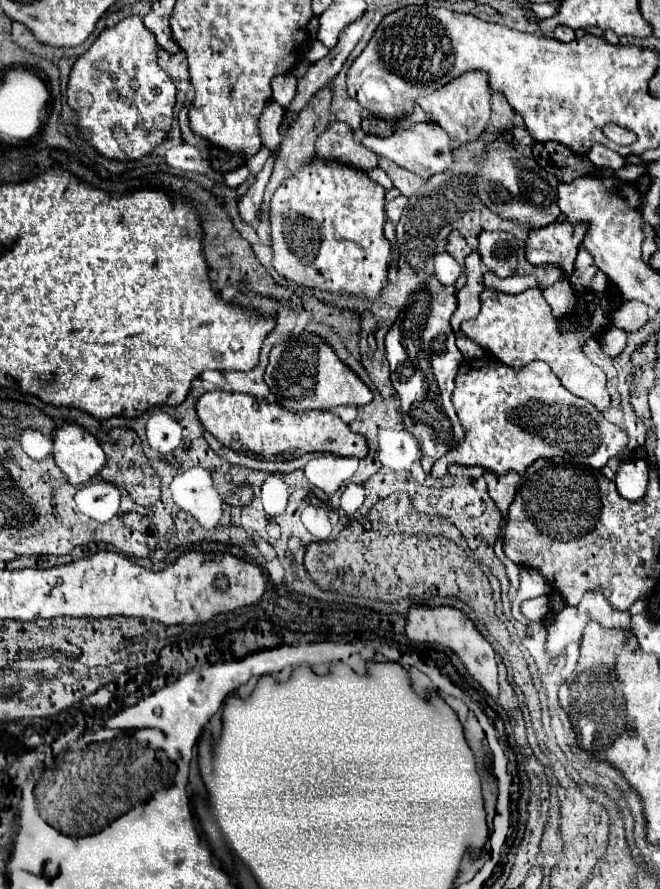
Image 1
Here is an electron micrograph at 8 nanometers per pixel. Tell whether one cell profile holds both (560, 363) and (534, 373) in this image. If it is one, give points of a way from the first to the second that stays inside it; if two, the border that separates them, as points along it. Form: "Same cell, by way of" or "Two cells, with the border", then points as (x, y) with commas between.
Two cells, with the border (508, 366), (516, 371), (521, 371), (531, 362), (542, 360), (551, 367), (555, 376), (559, 377), (563, 388), (568, 390)

